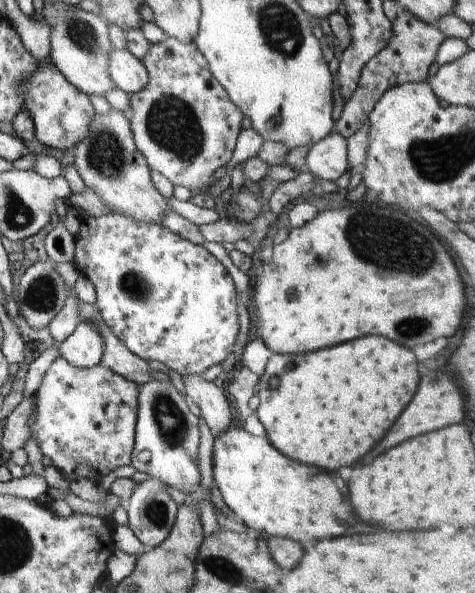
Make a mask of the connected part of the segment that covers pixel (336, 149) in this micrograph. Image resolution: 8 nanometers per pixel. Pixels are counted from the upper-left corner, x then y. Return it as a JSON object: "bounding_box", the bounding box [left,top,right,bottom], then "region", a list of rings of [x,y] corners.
{"bounding_box":[305,131,349,181],"region":[[[332,131],[324,139],[311,145],[305,159],[305,170],[316,178],[336,181],[349,169],[346,138]]]}

